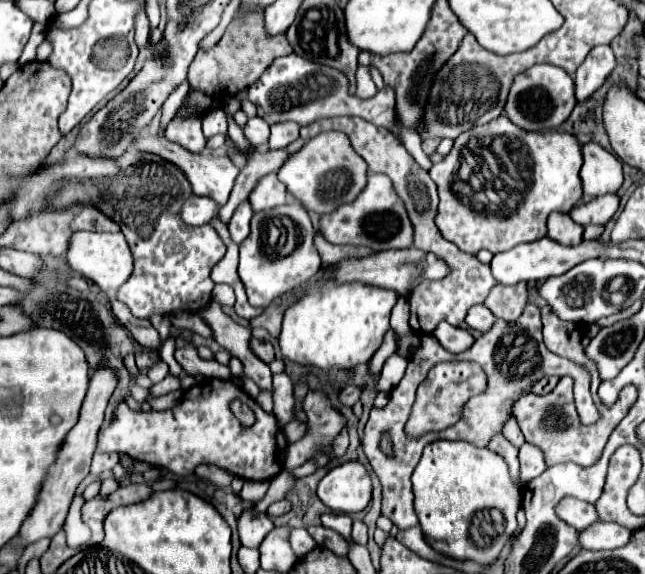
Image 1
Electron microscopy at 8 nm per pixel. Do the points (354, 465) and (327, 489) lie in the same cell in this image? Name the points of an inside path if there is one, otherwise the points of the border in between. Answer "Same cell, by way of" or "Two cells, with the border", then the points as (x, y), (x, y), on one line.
Same cell, by way of (336, 475)

